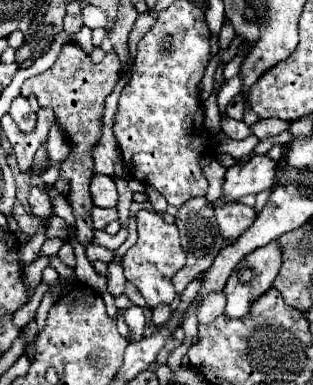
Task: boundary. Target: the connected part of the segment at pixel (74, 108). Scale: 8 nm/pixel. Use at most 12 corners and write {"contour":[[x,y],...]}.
{"contour":[[69,42],[21,96],[51,108],[69,142],[59,180],[93,238],[89,180],[105,98],[119,82],[115,51],[95,64]]}

